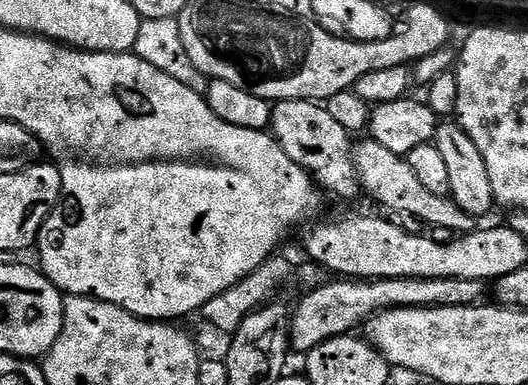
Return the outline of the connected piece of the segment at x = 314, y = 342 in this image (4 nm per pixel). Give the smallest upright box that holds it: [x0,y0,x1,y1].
[289,279,484,355]

